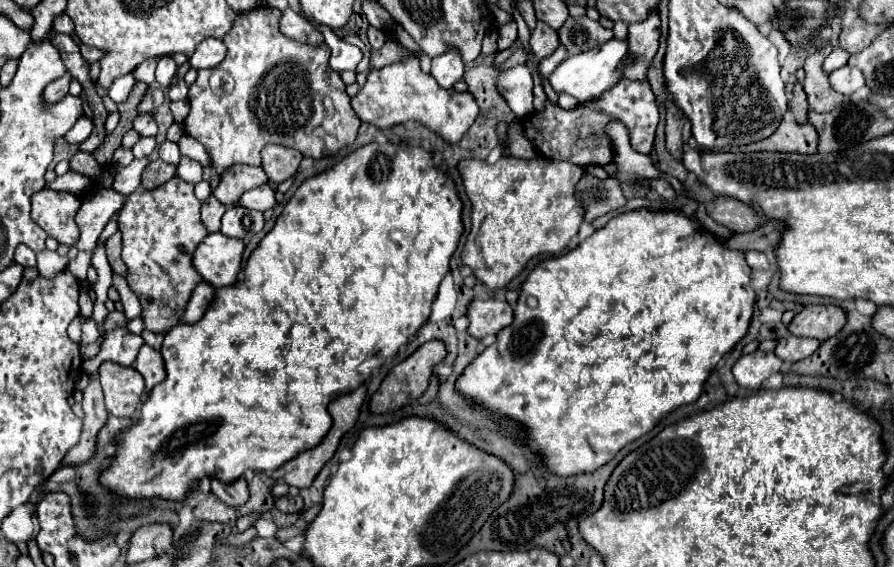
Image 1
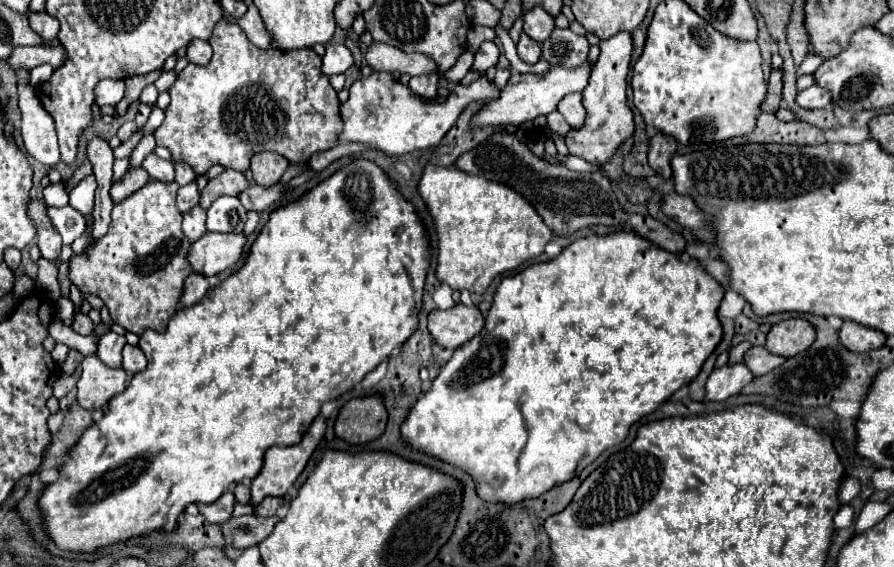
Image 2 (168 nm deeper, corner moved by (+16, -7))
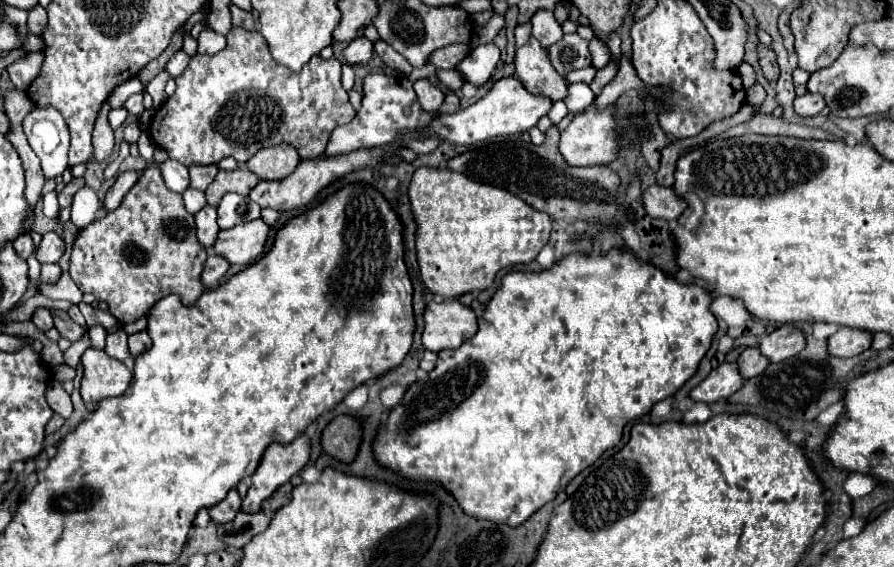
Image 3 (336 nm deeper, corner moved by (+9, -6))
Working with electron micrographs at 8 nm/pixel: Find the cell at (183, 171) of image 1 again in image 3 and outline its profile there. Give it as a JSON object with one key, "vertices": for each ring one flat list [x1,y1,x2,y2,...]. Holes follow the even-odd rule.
{"vertices":[[191,165,189,171,191,171,191,187,199,189,199,191,205,191,205,187,211,185,211,181,215,179,219,167,217,165,205,165,205,167]]}

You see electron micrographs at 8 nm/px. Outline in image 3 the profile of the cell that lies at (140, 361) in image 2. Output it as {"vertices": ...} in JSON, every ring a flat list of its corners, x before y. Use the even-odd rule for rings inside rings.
{"vertices":[[139,331,139,333,129,335,129,351,131,351,133,357,147,351,149,347,151,347,151,339,149,339,147,331]]}

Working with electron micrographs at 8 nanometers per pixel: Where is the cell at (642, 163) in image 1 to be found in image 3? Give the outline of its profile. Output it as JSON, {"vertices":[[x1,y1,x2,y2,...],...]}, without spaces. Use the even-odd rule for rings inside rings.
{"vertices":[[529,37,523,47,517,47,515,77,533,95,547,95,553,101,559,101,567,93,565,79,557,75,547,57,547,51,537,43,535,37]]}

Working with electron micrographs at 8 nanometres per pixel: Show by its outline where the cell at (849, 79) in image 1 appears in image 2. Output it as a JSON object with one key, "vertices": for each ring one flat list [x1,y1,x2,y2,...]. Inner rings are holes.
{"vertices":[[818,84,802,90,796,98,796,102,802,106,802,108,808,108,808,110,814,110,814,108,828,108,832,104,832,94,826,90,826,88,820,88]]}

